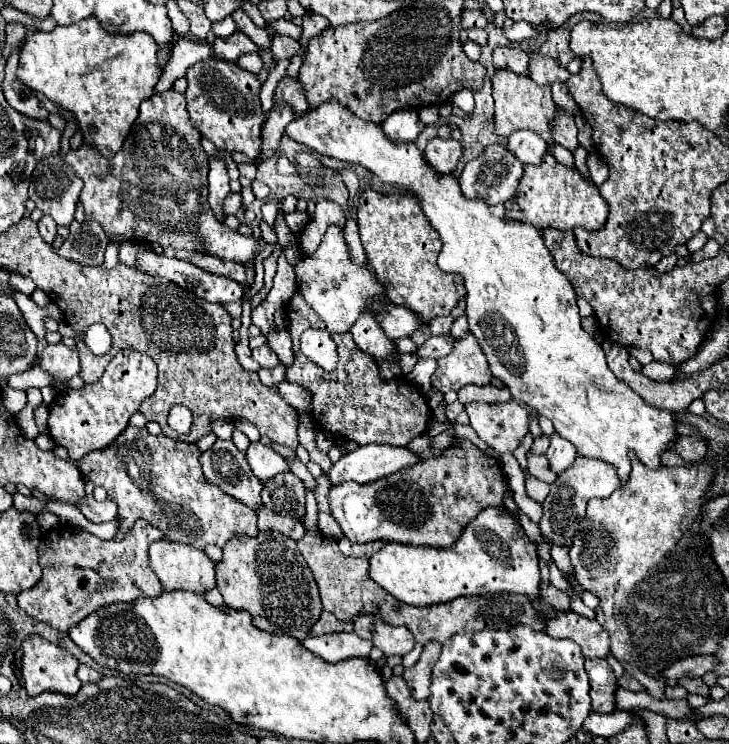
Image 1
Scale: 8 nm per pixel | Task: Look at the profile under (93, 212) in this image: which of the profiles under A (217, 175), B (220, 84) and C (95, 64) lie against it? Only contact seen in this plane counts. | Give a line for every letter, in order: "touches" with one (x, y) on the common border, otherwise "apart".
A: touches (207, 195)
B: touches (189, 117)
C: touches (124, 138)

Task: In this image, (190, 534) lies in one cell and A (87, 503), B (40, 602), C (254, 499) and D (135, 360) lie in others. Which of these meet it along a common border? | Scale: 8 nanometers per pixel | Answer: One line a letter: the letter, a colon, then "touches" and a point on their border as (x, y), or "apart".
A: touches (116, 505)
B: touches (146, 521)
C: touches (220, 488)
D: touches (105, 447)

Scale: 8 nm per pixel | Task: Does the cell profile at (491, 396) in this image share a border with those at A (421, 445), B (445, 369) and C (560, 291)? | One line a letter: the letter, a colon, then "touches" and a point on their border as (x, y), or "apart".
A: apart
B: touches (473, 384)
C: touches (509, 391)

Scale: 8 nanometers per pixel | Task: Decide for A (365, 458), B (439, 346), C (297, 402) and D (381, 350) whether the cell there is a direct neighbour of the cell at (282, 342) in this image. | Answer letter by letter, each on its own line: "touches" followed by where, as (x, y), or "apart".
A: apart
B: apart
C: apart
D: apart

